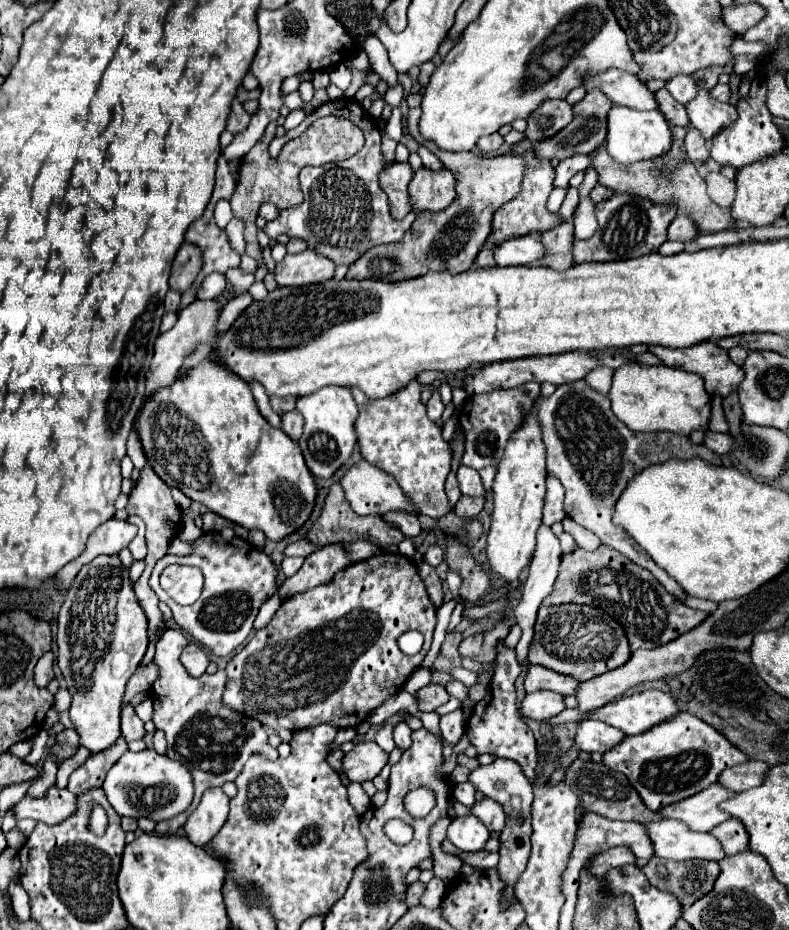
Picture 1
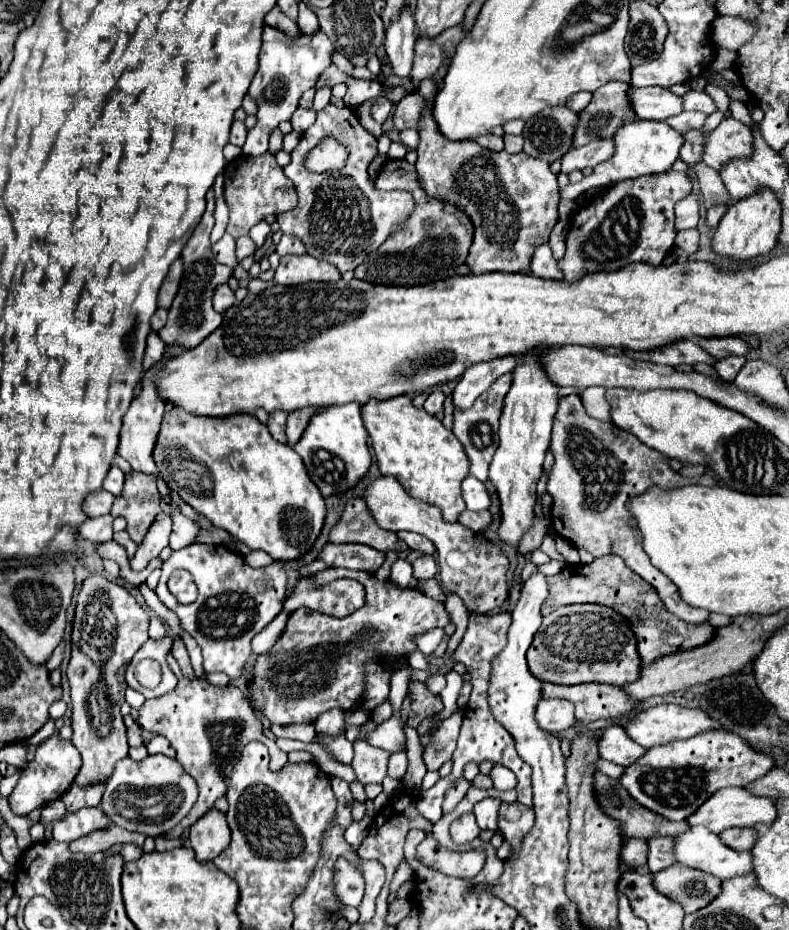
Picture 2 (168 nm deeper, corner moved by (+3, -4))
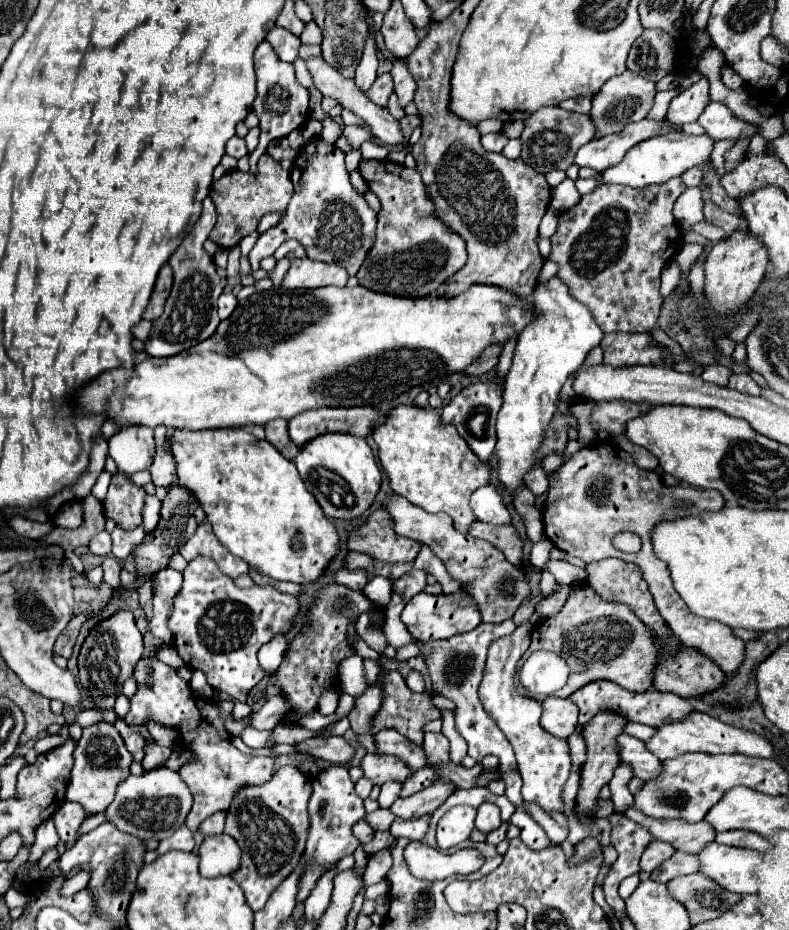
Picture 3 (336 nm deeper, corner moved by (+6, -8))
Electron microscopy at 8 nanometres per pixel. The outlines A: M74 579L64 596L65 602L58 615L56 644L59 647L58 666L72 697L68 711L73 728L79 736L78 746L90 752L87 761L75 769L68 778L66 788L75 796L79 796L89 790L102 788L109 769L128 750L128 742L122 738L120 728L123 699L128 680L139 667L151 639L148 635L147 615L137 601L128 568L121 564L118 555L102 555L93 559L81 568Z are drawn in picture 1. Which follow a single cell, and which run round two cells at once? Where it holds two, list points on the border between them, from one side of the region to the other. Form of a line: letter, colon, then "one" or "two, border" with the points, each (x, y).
A: two, border (121, 737), (105, 750), (90, 755)

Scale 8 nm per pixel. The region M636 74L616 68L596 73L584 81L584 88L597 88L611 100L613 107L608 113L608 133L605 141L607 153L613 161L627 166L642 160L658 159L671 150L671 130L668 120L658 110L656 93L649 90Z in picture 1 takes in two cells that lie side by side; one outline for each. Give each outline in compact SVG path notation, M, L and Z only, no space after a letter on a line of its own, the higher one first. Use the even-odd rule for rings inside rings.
M616 68L596 73L584 81L584 88L591 91L597 88L604 92L613 105L633 110L651 111L659 108L656 93L649 90L636 74Z
M613 105L608 113L608 133L605 141L607 153L613 161L627 166L642 160L658 159L671 150L671 130L661 111L640 111Z

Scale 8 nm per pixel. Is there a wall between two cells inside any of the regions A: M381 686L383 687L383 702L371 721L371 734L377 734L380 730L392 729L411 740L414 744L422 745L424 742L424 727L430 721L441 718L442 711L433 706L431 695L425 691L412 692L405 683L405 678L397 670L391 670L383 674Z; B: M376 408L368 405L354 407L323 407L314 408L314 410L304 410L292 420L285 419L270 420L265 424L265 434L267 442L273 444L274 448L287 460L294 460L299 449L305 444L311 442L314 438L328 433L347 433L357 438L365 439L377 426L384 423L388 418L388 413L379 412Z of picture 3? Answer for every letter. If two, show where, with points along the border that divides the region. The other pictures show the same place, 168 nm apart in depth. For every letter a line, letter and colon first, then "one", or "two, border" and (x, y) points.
A: one
B: two, border (288, 421), (288, 436), (299, 448)

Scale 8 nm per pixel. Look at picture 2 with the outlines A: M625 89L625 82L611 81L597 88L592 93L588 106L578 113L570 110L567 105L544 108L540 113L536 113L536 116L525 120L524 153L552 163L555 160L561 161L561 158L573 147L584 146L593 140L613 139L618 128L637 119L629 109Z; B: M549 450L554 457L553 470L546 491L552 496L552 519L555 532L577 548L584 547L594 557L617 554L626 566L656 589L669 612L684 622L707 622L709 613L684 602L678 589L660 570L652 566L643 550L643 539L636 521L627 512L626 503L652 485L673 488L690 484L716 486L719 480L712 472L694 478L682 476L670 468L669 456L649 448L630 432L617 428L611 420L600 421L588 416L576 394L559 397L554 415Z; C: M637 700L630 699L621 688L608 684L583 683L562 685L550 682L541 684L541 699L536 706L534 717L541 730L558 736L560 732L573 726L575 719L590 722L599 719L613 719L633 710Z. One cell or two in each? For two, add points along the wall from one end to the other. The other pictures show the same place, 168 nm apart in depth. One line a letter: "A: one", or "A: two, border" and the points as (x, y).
A: two, border (578, 113), (577, 124), (571, 135), (572, 147)
B: one
C: two, border (541, 698), (549, 696), (567, 699), (574, 708), (575, 718)

